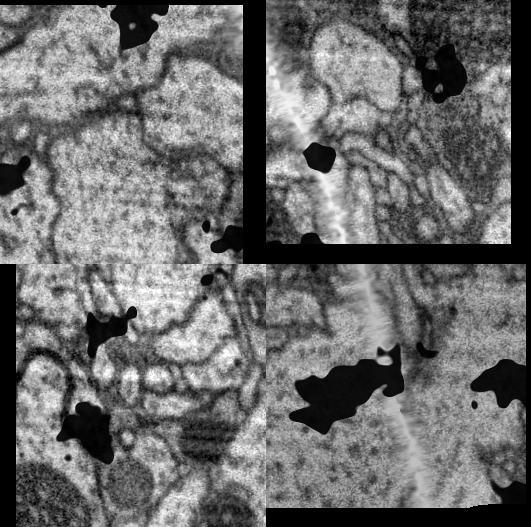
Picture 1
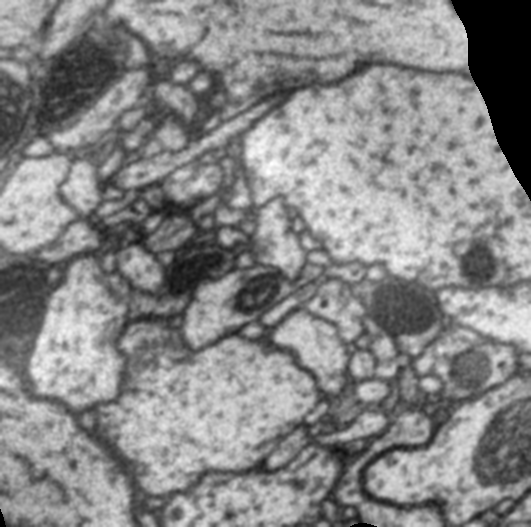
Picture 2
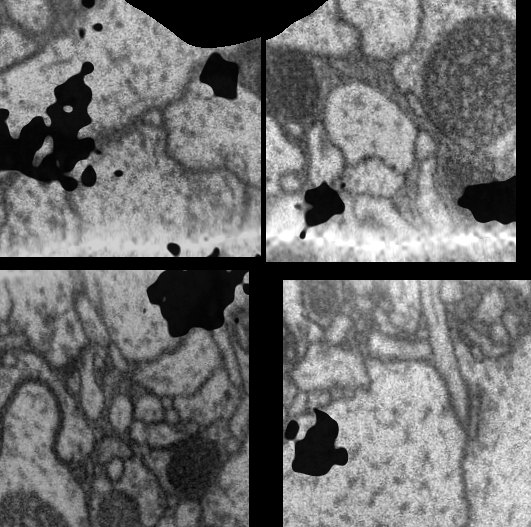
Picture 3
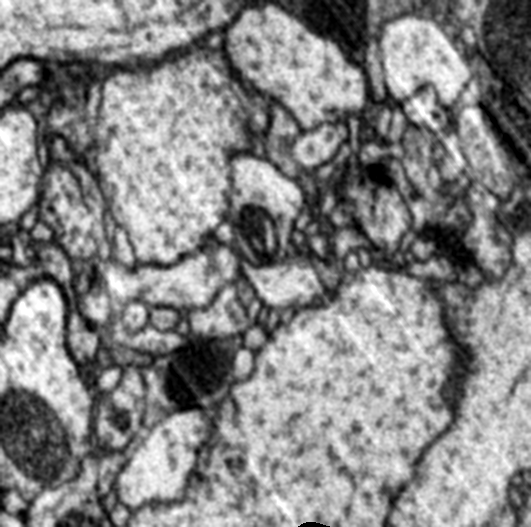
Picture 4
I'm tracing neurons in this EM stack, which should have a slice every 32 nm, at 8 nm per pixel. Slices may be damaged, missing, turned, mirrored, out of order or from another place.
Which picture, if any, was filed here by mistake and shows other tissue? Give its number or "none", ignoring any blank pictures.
none

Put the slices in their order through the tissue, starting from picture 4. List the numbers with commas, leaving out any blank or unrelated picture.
4, 2, 3, 1

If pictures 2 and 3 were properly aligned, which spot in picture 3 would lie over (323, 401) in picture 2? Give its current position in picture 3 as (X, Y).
(125, 363)

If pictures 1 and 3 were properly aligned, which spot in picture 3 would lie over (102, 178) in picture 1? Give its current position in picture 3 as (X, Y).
(124, 192)

